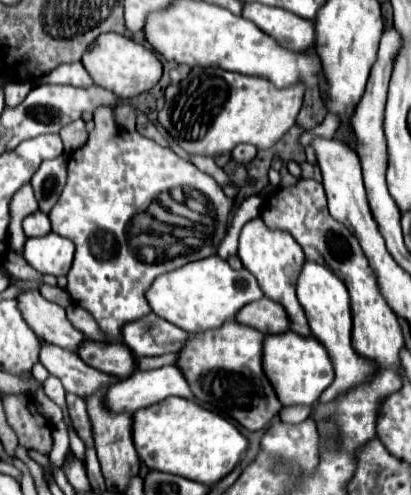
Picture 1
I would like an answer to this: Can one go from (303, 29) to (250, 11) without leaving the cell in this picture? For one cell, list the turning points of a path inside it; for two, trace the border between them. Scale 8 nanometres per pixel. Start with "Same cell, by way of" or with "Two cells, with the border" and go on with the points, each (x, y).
Same cell, by way of (280, 26), (271, 23)

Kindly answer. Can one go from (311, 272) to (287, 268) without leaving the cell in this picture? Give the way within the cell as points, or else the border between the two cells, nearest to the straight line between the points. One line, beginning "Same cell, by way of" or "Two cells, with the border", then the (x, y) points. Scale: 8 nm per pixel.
Two cells, with the border (306, 259), (304, 259), (303, 267), (300, 269), (299, 277), (297, 278), (296, 295), (305, 311), (311, 335)

